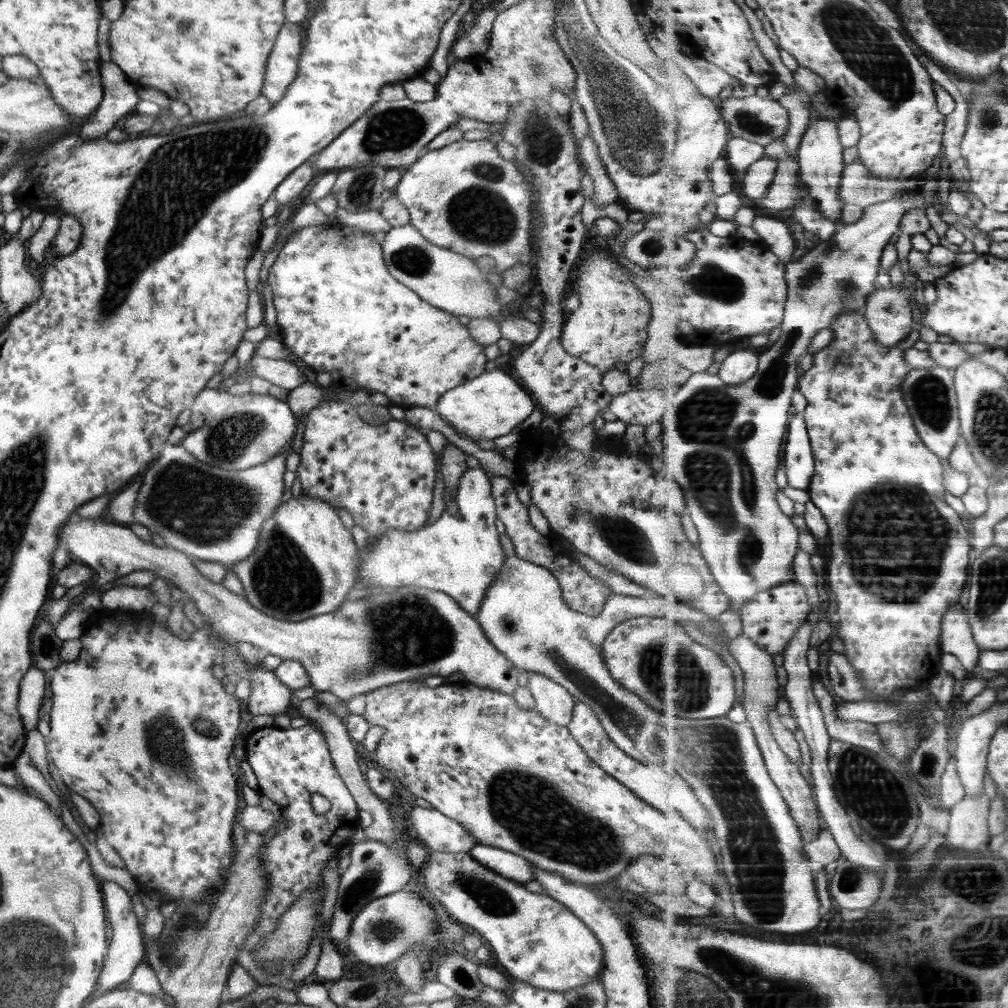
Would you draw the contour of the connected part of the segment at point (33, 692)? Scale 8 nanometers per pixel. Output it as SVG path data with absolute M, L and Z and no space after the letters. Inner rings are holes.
M36 666L31 667L22 678L18 710L20 710L21 721L26 731L36 730L38 710L47 692L47 684L48 674Z

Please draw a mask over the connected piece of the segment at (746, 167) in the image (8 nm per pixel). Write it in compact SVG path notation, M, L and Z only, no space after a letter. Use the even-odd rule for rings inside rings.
M742 137L731 138L726 148L730 165L736 168L736 176L744 177L748 175L750 168L754 164L767 156L765 150L766 148L763 144L758 144Z

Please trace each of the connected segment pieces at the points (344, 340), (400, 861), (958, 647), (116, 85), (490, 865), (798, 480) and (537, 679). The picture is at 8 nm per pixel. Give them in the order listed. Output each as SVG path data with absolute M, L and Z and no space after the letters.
M326 222L320 226L308 226L296 230L292 236L288 236L287 242L282 246L276 261L273 263L268 275L268 289L274 297L272 304L277 312L277 324L281 326L280 339L285 347L304 364L308 364L316 373L328 372L334 376L333 384L339 384L349 391L368 390L378 391L386 395L391 404L403 408L419 406L434 410L438 399L451 388L464 384L476 376L480 376L485 370L487 358L484 352L485 346L478 344L470 336L467 326L460 324L459 318L444 312L420 299L405 284L400 284L388 272L384 264L381 243L374 239L372 234L362 232L358 228L350 228L339 222Z
M366 840L364 842L351 845L351 863L348 869L340 875L337 901L334 905L334 916L330 920L327 935L333 943L349 936L352 921L366 904L375 898L405 890L408 887L412 866L409 864L405 853L405 843L402 848L396 850L390 845L376 840Z
M960 604L952 606L947 614L942 634L942 651L956 655L967 670L973 671L980 666L984 651L976 641L971 622Z
M101 61L99 66L103 99L93 118L86 121L80 135L83 141L103 137L119 118L134 110L141 97L138 85L131 81L112 61Z
M476 844L473 849L469 850L469 853L482 866L508 880L524 884L535 878L533 864L513 852L506 852L487 844Z
M796 412L790 423L790 438L786 446L785 470L789 484L808 491L816 474L816 455L805 413Z
M534 672L528 673L528 690L534 698L535 711L546 720L567 726L574 710L574 698L561 684Z

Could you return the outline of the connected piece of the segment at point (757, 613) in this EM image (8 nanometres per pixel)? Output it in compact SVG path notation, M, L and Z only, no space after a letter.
M794 580L760 592L753 600L749 598L740 614L744 632L748 637L756 641L762 649L766 649L770 655L785 655L801 626L812 619L813 604L806 585Z

